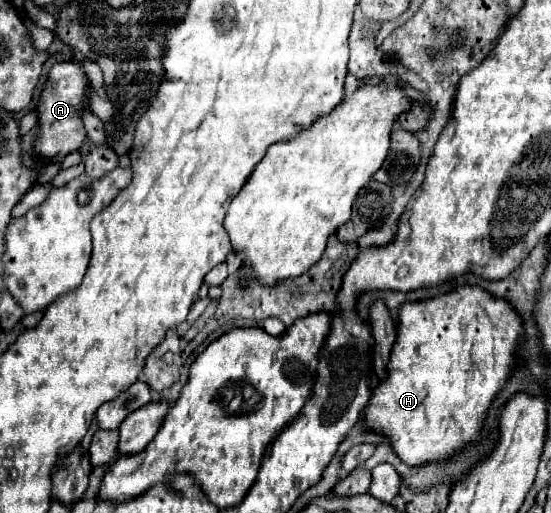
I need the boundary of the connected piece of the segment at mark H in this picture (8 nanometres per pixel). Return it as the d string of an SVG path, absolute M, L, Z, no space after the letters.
M461 288L427 302L407 302L399 310L397 342L387 364L389 378L379 382L365 408L365 426L389 436L397 456L409 466L439 462L477 440L487 408L501 390L515 364L515 346L521 318L505 300L493 298L481 288Z

